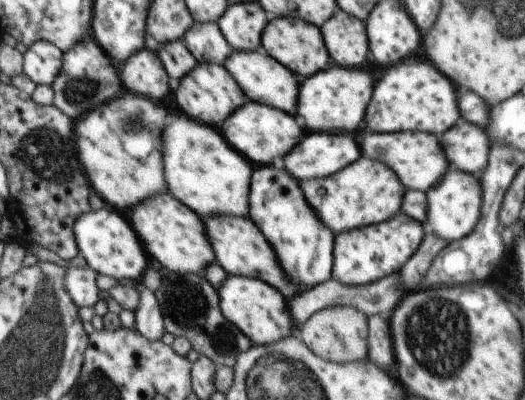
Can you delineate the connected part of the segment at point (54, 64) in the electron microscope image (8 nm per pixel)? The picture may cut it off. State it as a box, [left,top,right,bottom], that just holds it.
[23,41,63,86]

